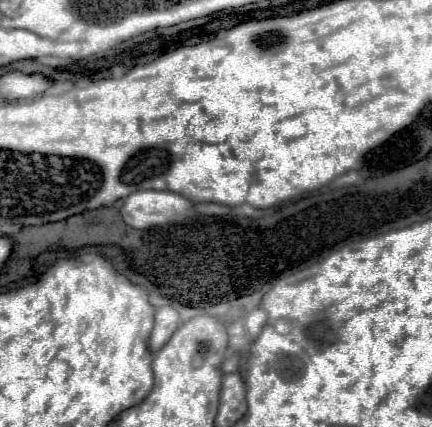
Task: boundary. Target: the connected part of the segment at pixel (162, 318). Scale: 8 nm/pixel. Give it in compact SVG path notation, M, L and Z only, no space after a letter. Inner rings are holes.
M174 307L156 309L156 321L154 321L152 337L150 337L152 353L156 349L160 349L166 343L166 339L170 339L170 335L176 331L178 325L180 325L180 315L178 315L178 311Z

